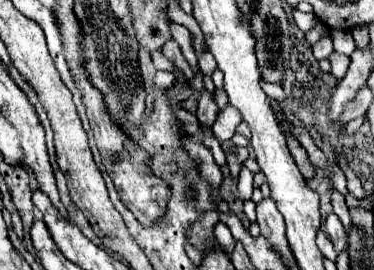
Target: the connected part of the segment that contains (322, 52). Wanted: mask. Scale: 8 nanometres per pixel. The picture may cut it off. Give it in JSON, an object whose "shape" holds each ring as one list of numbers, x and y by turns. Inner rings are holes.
{"shape":[[326,35,326,37,322,37,314,47,312,47,312,51,314,51,314,57,320,61,320,59,328,59,330,57,330,53,334,51,332,49,332,39]]}

